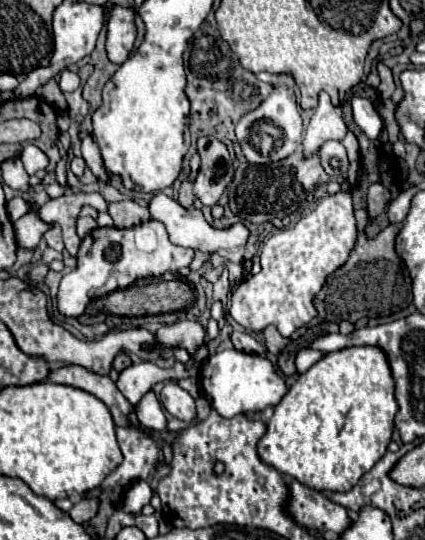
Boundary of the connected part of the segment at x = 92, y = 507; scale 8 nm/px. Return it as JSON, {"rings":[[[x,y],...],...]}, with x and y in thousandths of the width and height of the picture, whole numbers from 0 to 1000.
{"rings":[[[198,920],[198,924],[188,924],[188,928],[169,939],[165,957],[169,957],[179,969],[202,969],[202,965],[212,965],[212,961],[231,950],[231,935],[235,935],[231,924],[207,924],[207,920]]]}

